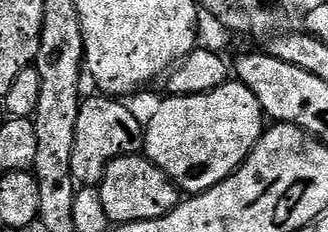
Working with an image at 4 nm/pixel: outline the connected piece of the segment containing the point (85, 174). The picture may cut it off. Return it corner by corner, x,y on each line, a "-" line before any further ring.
96,96
97,98
86,97
78,108
78,122
75,124
75,142
71,153
71,172
73,181
82,187
100,187
105,169
113,163
116,158
125,154
136,154
144,147
145,131
143,122
136,118
127,107
124,101
113,96

